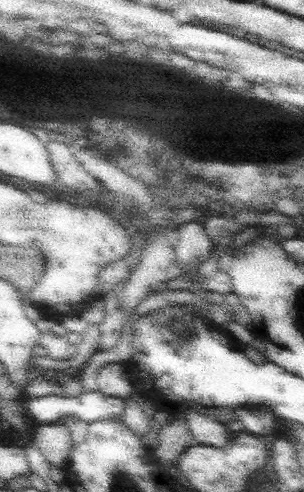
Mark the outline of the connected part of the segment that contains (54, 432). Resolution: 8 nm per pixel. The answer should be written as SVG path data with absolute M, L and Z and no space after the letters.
M48 424L48 426L36 426L34 442L32 442L40 454L50 462L50 466L56 466L58 470L66 470L70 464L72 454L72 440L70 440L70 426L62 424Z

